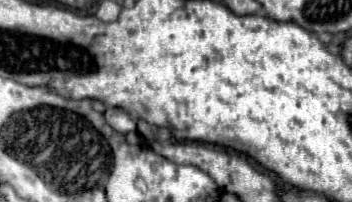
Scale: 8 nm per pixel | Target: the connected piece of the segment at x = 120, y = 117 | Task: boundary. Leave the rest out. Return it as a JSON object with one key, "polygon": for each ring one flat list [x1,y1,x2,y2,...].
{"polygon":[[107,108,105,112,105,120,109,122,109,126,113,126,113,130,121,132,121,134,127,134,131,130,137,130,135,122,129,118,129,114,121,108]]}

